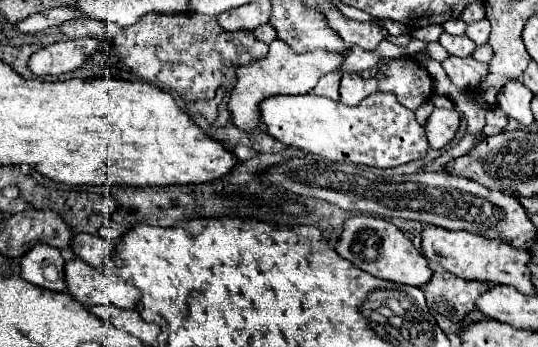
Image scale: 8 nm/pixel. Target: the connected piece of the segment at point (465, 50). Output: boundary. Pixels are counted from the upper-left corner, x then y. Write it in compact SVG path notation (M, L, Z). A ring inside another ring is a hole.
M443 32L441 38L439 38L439 44L453 56L459 56L459 58L467 58L473 54L475 50L475 42L467 36L453 36L453 34L447 34Z

